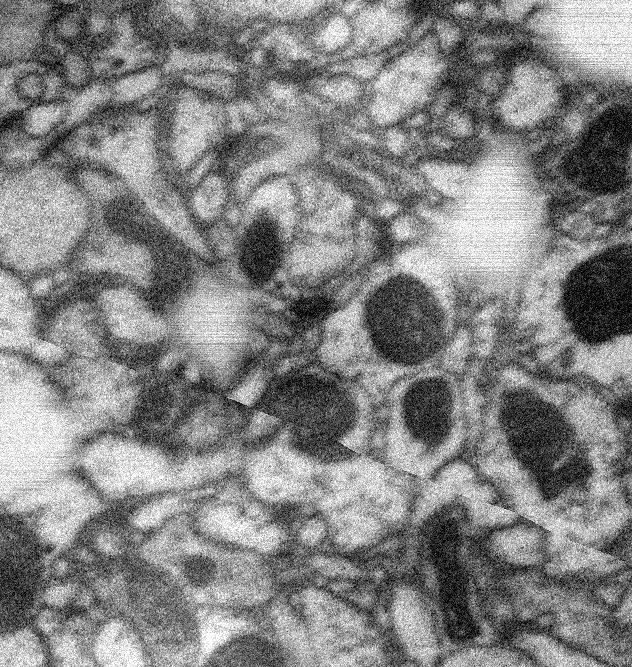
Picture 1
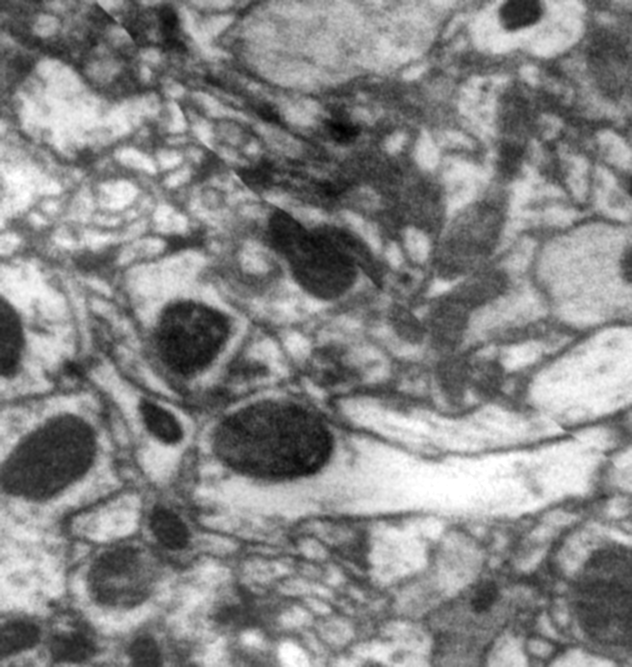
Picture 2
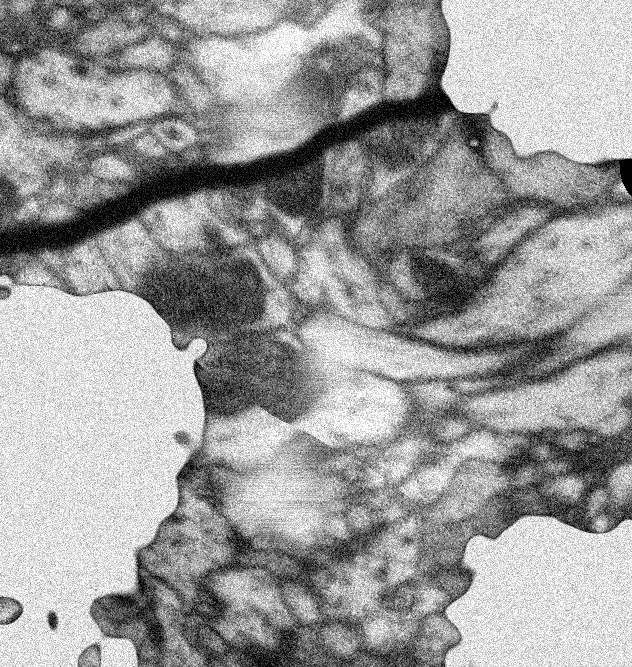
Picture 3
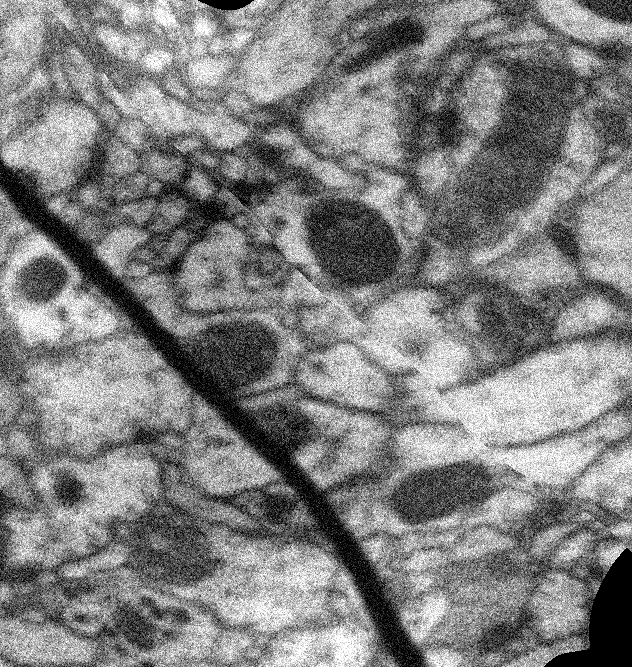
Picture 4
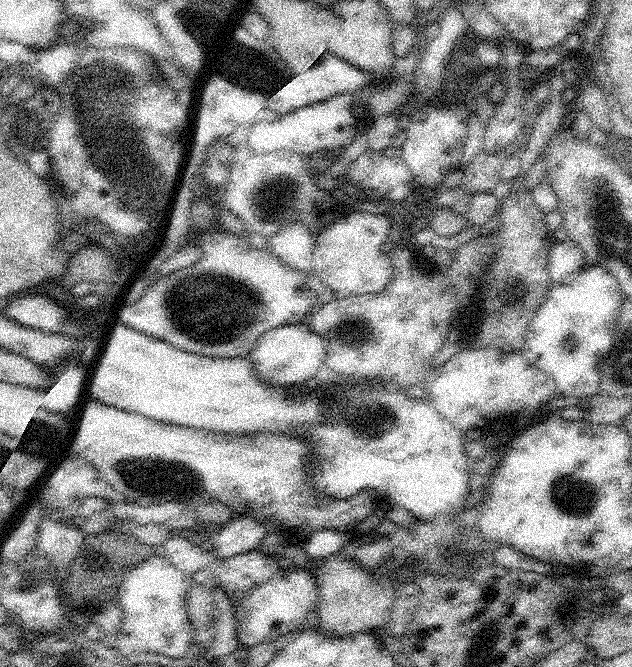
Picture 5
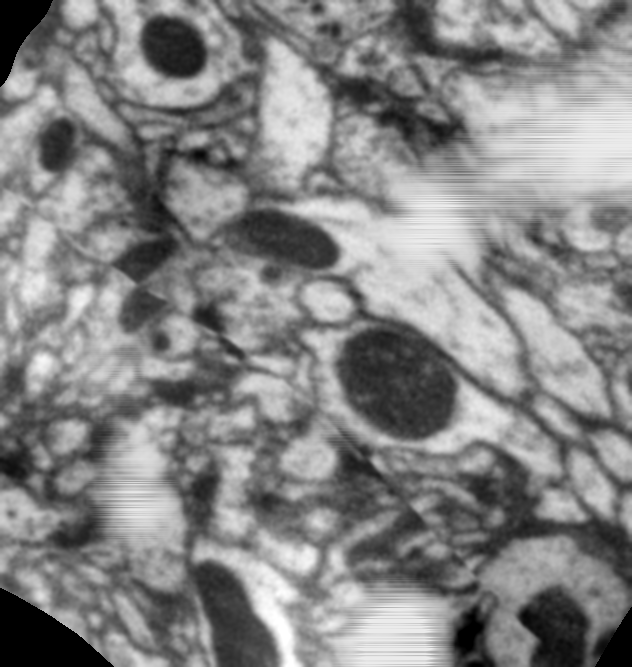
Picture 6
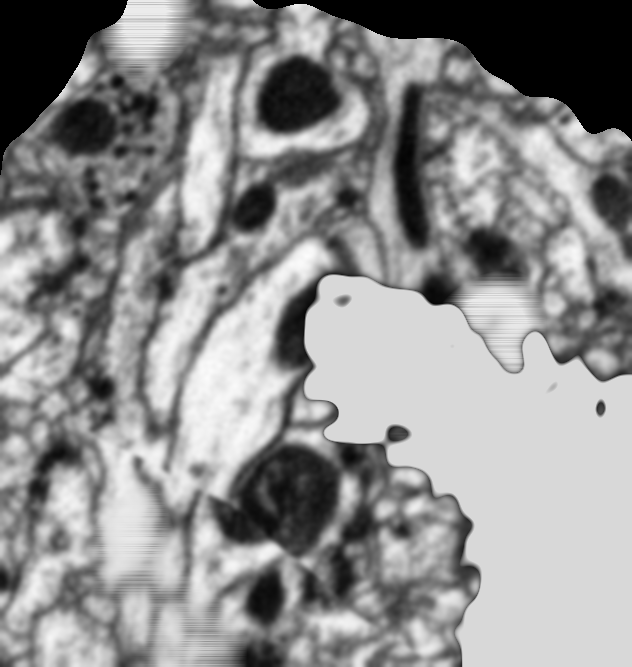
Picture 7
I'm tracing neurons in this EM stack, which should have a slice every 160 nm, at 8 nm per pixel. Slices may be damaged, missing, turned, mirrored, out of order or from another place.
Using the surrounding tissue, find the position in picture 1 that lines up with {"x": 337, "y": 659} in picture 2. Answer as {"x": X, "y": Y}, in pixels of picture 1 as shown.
{"x": 280, "y": 647}

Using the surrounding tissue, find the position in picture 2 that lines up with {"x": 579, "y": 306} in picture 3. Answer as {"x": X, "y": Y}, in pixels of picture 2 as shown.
{"x": 589, "y": 419}

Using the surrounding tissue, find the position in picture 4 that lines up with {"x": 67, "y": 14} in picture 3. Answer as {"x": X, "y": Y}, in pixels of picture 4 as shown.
{"x": 152, "y": 46}

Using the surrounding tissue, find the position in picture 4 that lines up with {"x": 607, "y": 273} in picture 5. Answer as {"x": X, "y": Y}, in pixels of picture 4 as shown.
{"x": 38, "y": 250}

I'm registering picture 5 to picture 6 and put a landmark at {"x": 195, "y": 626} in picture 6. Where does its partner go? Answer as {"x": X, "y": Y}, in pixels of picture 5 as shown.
{"x": 249, "y": 29}

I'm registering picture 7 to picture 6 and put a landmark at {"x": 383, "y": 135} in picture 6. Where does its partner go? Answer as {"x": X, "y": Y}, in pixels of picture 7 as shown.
{"x": 166, "y": 305}

